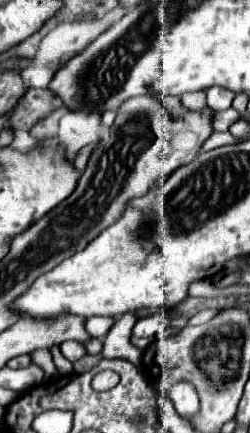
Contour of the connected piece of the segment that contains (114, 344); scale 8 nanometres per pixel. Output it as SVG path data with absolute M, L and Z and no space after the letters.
M129 312L129 314L123 314L113 324L113 328L109 330L109 334L103 340L103 358L125 358L125 360L133 362L137 368L141 366L143 352L129 342L131 330L133 330L137 318L139 316L135 312Z

